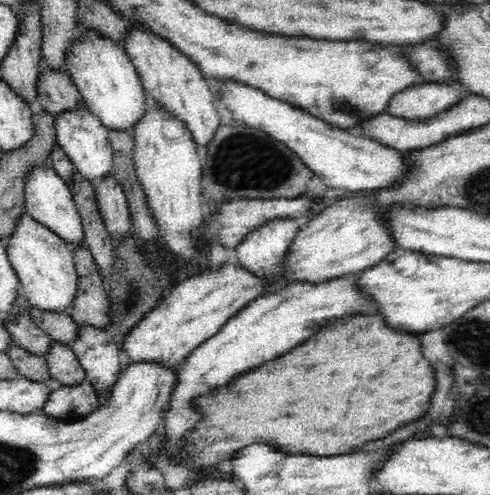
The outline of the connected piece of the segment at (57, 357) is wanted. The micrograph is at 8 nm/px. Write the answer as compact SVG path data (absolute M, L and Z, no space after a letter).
M52 340L46 360L50 376L62 386L74 386L87 379L86 371L80 367L80 360L76 359L75 352L68 344Z

